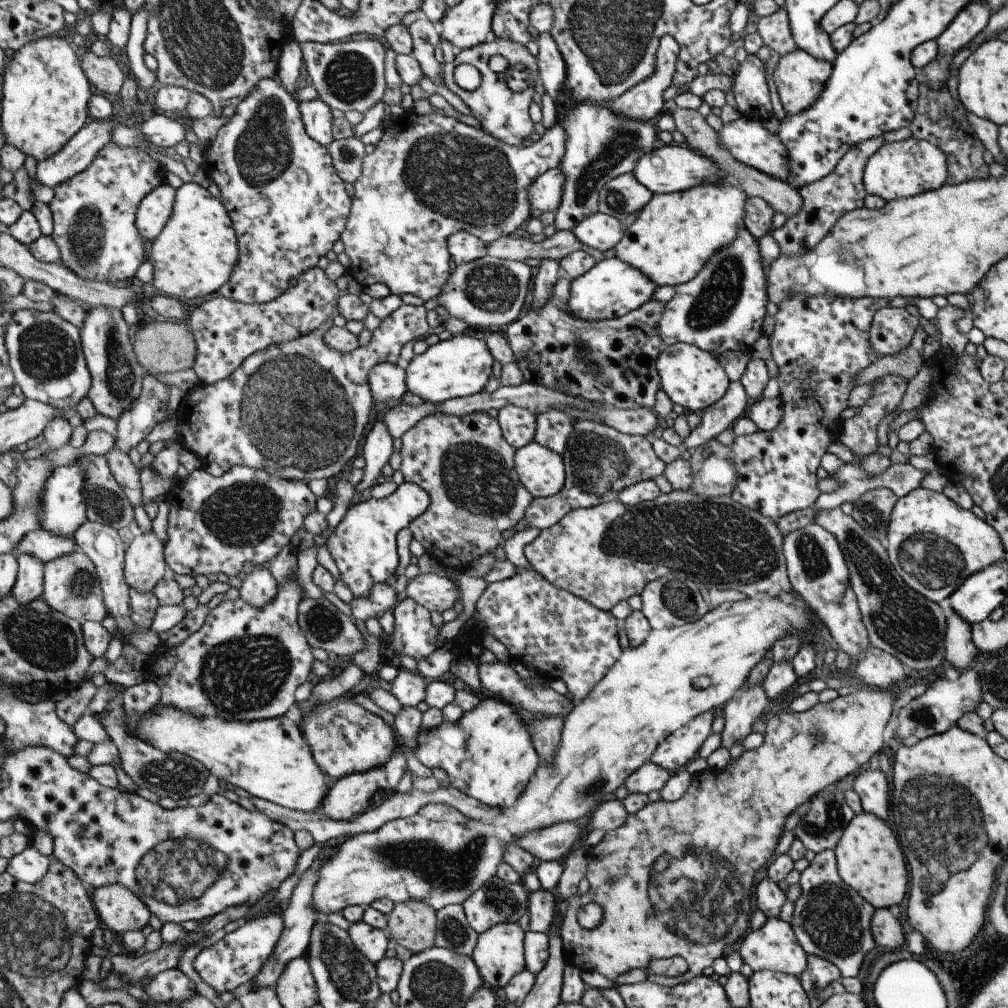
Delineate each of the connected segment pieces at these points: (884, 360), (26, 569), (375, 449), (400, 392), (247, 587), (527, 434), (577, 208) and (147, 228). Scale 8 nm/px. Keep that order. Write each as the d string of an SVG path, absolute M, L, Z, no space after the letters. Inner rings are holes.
M918 325L913 333L910 343L892 355L877 358L874 363L858 372L856 385L872 382L885 375L897 375L906 380L906 383L917 374L922 365L922 348L924 347L926 333Z
M28 554L19 555L18 559L20 571L12 594L22 605L28 605L43 596L45 563Z
M385 416L376 420L363 444L363 457L366 462L365 474L363 480L353 488L357 492L365 492L367 488L372 488L377 484L377 478L381 476L385 464L389 462L389 458L393 454L394 436L389 432L384 418Z
M381 363L371 371L370 385L374 398L383 402L400 402L408 390L408 372L396 363Z
M255 565L250 574L242 576L239 594L251 606L264 609L277 598L279 589L280 584L273 573Z
M507 405L498 411L503 437L516 449L523 448L535 440L536 414L529 409Z
M576 103L567 111L560 111L560 123L568 138L564 141L564 156L558 167L564 174L564 190L560 206L553 213L553 224L557 231L573 231L583 219L594 215L598 211L598 196L603 185L616 176L630 173L636 165L636 160L643 154L652 152L658 145L657 129L651 122L642 123L633 119L626 119L613 114L606 104Z
M165 182L143 199L138 210L136 225L149 245L162 234L170 222L177 194L178 189Z

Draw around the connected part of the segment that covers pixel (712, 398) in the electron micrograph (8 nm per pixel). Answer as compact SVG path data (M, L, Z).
M687 343L664 346L655 359L660 389L672 404L679 404L685 413L699 412L717 402L727 390L729 380L719 361L707 351Z

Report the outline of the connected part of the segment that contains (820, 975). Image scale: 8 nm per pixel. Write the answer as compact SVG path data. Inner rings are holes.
M806 955L806 967L797 977L808 998L817 998L819 992L833 980L840 978L839 971L822 958Z

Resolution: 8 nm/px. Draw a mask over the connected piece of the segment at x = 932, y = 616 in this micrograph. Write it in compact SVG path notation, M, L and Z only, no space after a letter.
M839 507L818 509L812 522L838 540L870 646L895 656L906 671L933 670L939 666L944 659L946 629L946 617L939 605L920 595L913 586L907 586L907 579L901 578L899 571L891 566L886 547L872 536L867 536L851 515L843 514Z

